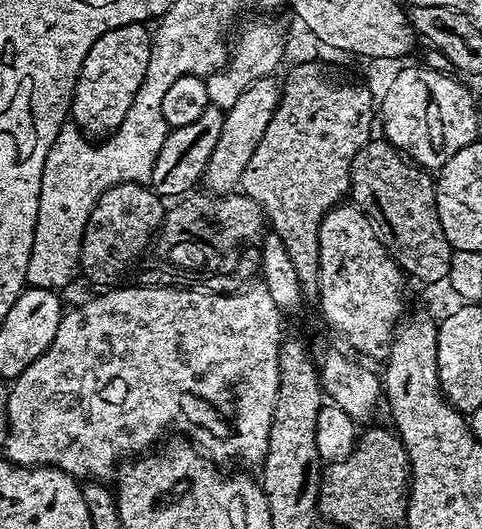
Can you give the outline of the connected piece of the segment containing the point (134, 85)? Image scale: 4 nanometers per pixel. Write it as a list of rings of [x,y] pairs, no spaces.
[[[140,21],[116,27],[100,35],[92,43],[92,51],[84,55],[74,97],[70,100],[69,116],[85,136],[105,139],[118,128],[124,115],[128,115],[128,107],[132,107],[132,99],[136,99],[136,91],[140,91],[140,83],[144,83],[148,71],[152,33],[146,28]]]

